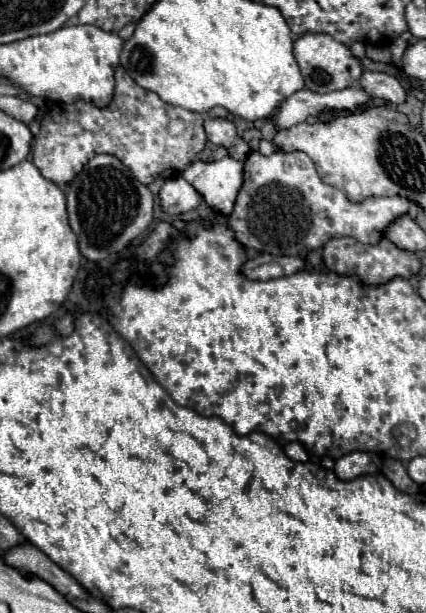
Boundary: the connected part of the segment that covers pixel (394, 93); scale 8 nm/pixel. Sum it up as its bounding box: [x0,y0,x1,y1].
[361,71,405,105]

